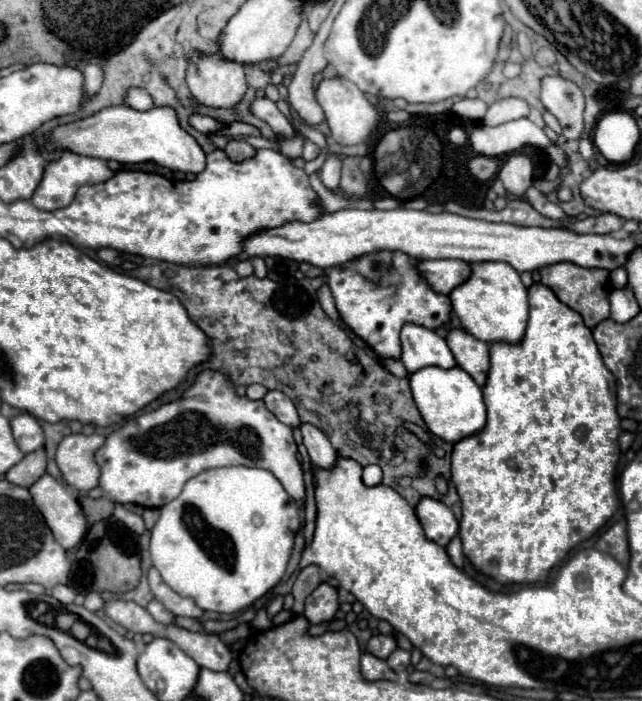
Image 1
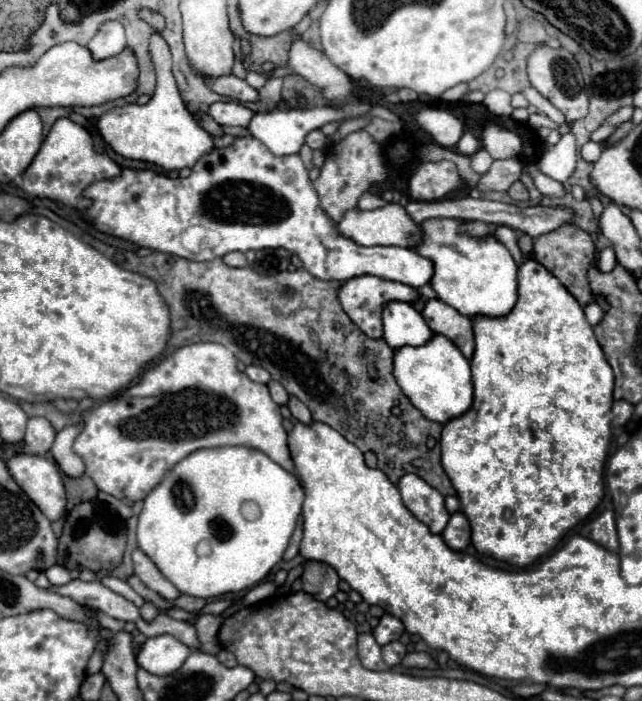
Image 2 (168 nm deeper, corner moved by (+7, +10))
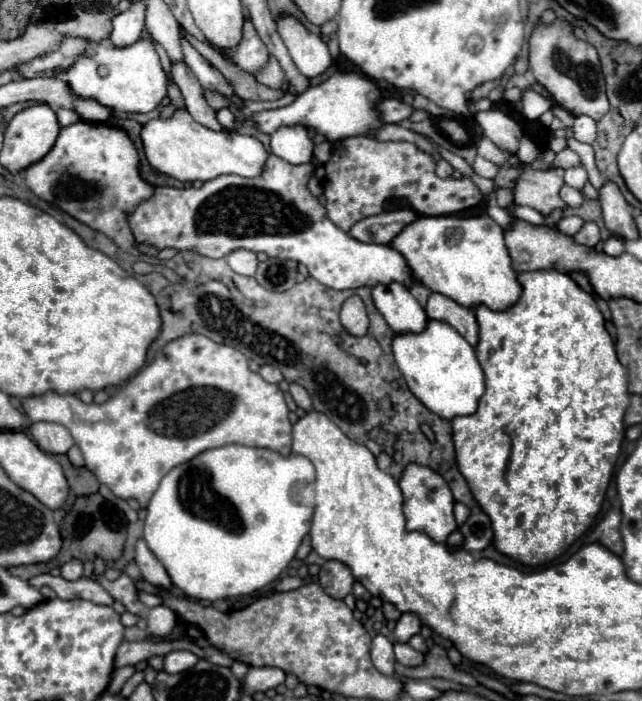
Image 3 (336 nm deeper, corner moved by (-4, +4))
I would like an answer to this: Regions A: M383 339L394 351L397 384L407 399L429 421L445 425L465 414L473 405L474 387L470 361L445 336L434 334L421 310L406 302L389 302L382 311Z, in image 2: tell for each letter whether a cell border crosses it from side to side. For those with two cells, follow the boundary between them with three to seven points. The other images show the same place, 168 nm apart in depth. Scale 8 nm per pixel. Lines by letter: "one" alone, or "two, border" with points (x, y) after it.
A: two, border (434, 334), (422, 345), (402, 345), (393, 350)

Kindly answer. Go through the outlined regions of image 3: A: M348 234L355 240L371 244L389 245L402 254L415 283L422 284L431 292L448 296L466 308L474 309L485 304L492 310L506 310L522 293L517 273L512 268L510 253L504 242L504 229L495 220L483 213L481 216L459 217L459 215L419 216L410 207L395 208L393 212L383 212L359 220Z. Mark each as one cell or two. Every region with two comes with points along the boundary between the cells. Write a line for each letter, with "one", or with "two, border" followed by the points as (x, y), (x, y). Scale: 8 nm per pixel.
A: two, border (417, 215), (402, 229), (389, 244)

